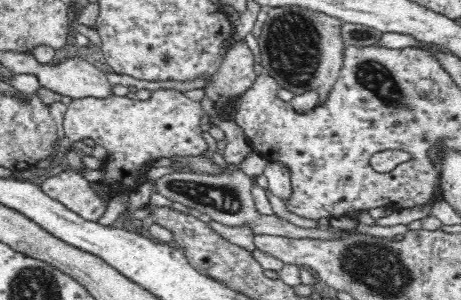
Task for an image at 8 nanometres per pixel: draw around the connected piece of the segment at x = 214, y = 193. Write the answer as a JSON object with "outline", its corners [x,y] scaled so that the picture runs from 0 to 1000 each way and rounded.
{"outline":[[[510,570],[501,583],[432,583],[430,577],[406,577],[406,573],[375,573],[338,597],[338,627],[341,637],[358,653],[367,670],[386,670],[397,683],[410,690],[410,697],[423,697],[440,717],[451,717],[462,737],[479,743],[479,750],[492,750],[492,757],[536,757],[542,763],[549,783],[592,783],[597,790],[625,790],[636,797],[657,797],[657,793],[720,793],[722,787],[738,787],[748,773],[757,770],[738,770],[733,780],[722,780],[714,773],[709,757],[692,757],[688,763],[662,763],[638,747],[631,747],[625,733],[610,733],[594,720],[592,713],[577,717],[566,713],[557,690],[553,687],[553,663],[544,653],[544,610],[547,597],[521,577],[521,570]]]}

